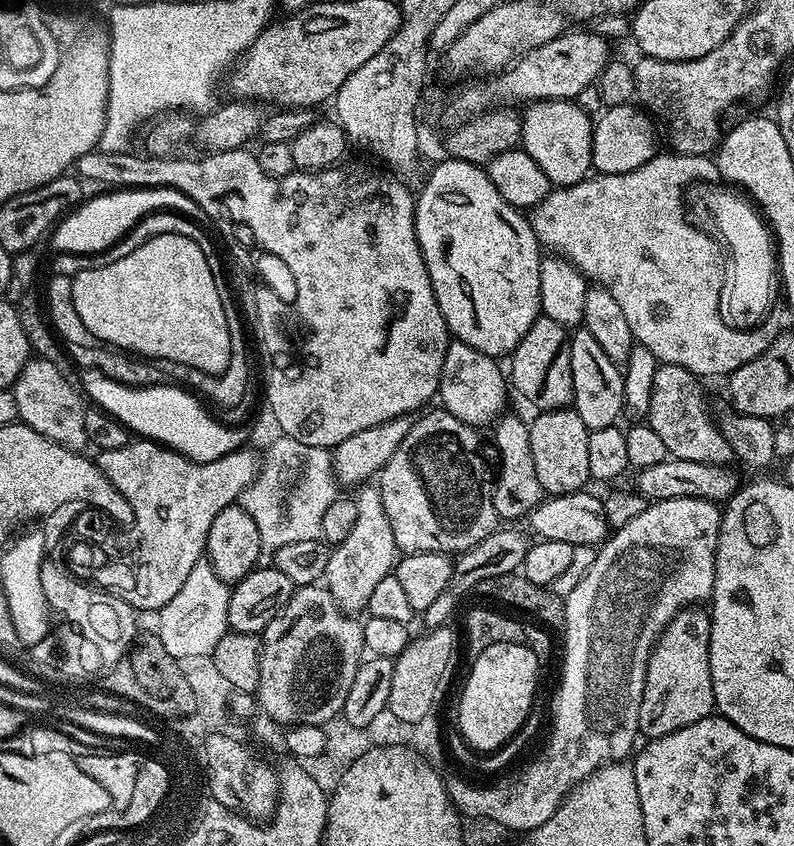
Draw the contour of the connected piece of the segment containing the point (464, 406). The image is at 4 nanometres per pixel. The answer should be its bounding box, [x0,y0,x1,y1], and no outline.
[440,339,510,429]

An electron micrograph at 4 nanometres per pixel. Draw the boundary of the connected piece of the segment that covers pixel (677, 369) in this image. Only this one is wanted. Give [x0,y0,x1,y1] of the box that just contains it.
[646,364,734,465]

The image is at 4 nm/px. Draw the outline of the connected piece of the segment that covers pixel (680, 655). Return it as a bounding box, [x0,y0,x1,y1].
[638,607,716,740]

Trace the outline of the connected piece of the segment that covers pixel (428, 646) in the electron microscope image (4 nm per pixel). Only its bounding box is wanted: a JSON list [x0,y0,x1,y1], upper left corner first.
[387,626,458,724]

